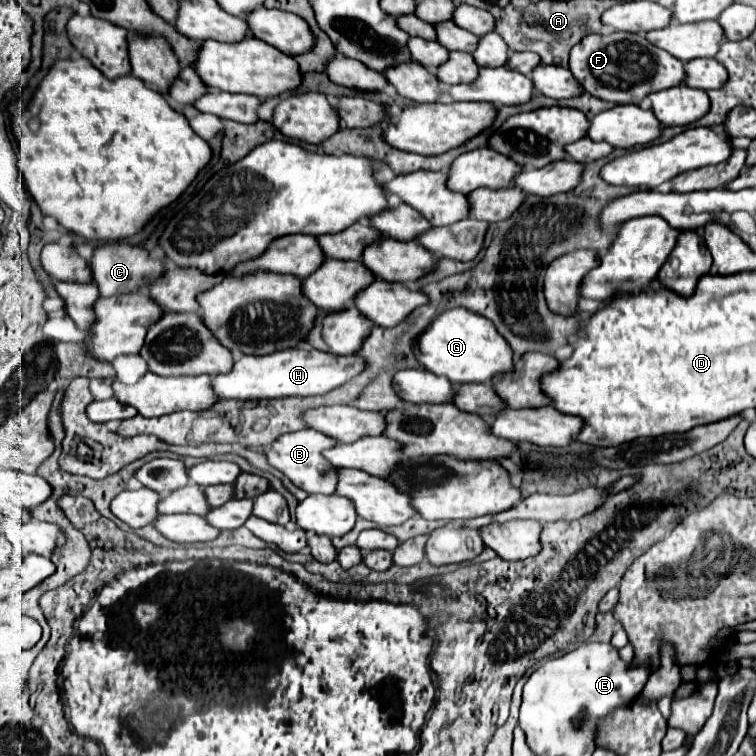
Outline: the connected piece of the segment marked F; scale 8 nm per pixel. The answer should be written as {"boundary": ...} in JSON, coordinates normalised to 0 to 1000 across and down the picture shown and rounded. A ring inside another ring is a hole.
{"boundary":[[[807,44],[775,46],[754,70],[754,94],[765,110],[786,128],[810,136],[847,136],[854,126],[905,110],[905,83],[878,65],[857,57],[844,44]]]}

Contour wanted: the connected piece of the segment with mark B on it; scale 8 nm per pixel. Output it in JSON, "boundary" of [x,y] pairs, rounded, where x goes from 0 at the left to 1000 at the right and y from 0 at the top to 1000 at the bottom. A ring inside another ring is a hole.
{"boundary":[[[399,567],[399,570],[381,573],[381,575],[370,578],[368,583],[362,583],[360,594],[357,594],[357,599],[352,599],[352,604],[354,604],[360,618],[373,623],[389,642],[394,642],[405,652],[439,655],[444,649],[447,620],[439,618],[426,602],[426,597],[437,594],[439,589],[447,589],[447,581],[434,578],[434,575],[429,575],[429,573],[418,570],[418,567]],[[426,623],[429,623],[429,628],[426,628]]]}

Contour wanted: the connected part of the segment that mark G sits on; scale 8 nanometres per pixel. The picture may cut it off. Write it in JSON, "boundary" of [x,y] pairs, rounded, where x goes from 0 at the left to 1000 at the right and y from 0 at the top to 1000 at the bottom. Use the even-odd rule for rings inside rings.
{"boundary":[[[595,409],[579,417],[550,448],[548,467],[566,491],[593,499],[603,512],[614,507],[643,507],[656,496],[667,496],[680,488],[680,467],[651,425],[616,409]]]}

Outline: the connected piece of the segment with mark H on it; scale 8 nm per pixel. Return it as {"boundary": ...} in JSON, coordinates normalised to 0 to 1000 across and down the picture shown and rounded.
{"boundary":[[[378,462],[349,472],[323,470],[299,496],[286,496],[280,509],[291,528],[365,528],[365,525],[415,525],[452,512],[476,491],[484,478],[476,470],[434,470],[421,462]]]}

